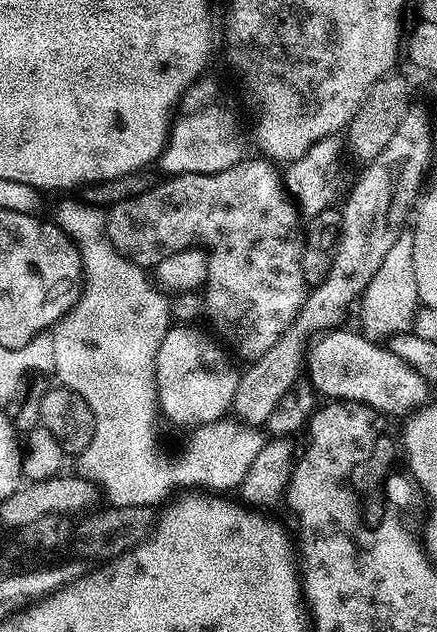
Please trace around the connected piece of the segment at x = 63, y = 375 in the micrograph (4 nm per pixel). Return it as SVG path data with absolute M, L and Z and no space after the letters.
M81 198L78 199L66 199L59 205L56 222L58 228L78 246L82 258L84 286L78 304L53 328L52 338L53 374L58 375L57 382L80 393L80 397L88 401L88 409L92 409L94 418L92 441L80 456L80 475L88 482L94 483L104 499L106 495L107 504L116 507L154 507L167 498L166 493L177 483L182 489L205 489L210 493L230 493L233 487L234 490L241 488L244 473L248 473L256 453L260 453L264 435L257 427L239 427L233 418L223 417L208 427L193 428L194 439L187 441L186 448L179 453L178 464L174 468L165 467L158 460L158 455L154 452L154 438L158 435L160 412L154 374L156 353L160 353L160 343L164 341L172 326L170 303L166 300L168 295L156 286L155 280L147 272L146 276L141 271L143 268L139 264L125 259L112 245L106 228L106 211Z

